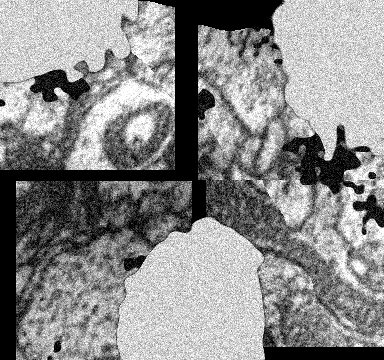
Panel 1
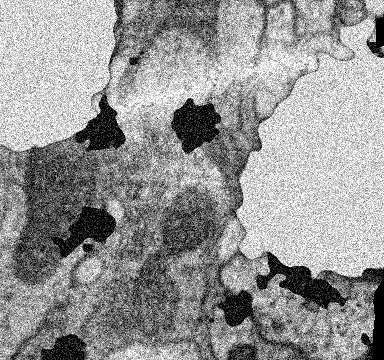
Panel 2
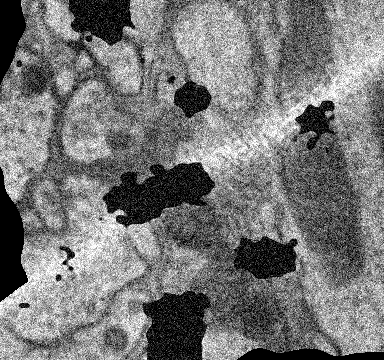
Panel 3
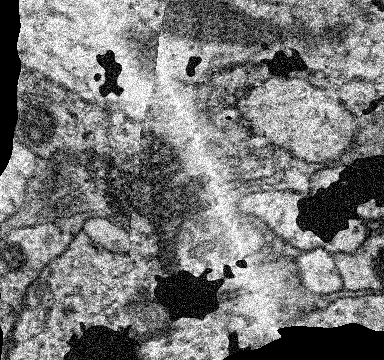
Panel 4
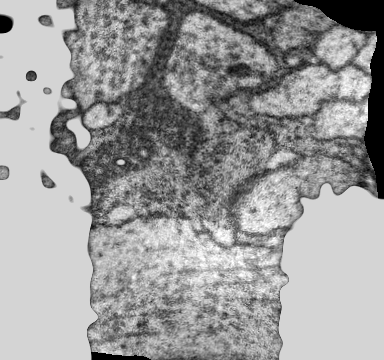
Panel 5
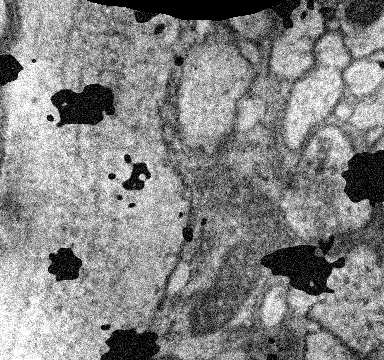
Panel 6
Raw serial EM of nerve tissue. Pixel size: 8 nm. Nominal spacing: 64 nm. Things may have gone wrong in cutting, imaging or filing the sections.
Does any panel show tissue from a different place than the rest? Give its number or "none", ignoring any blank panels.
1

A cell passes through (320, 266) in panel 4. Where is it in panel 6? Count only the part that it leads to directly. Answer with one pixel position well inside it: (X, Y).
(364, 75)

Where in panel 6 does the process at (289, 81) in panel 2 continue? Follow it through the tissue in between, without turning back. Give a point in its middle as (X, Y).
(313, 100)

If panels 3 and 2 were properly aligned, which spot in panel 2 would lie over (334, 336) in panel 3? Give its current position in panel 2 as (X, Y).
(24, 332)

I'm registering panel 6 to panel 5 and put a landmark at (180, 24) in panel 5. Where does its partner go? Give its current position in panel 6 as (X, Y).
(361, 227)

